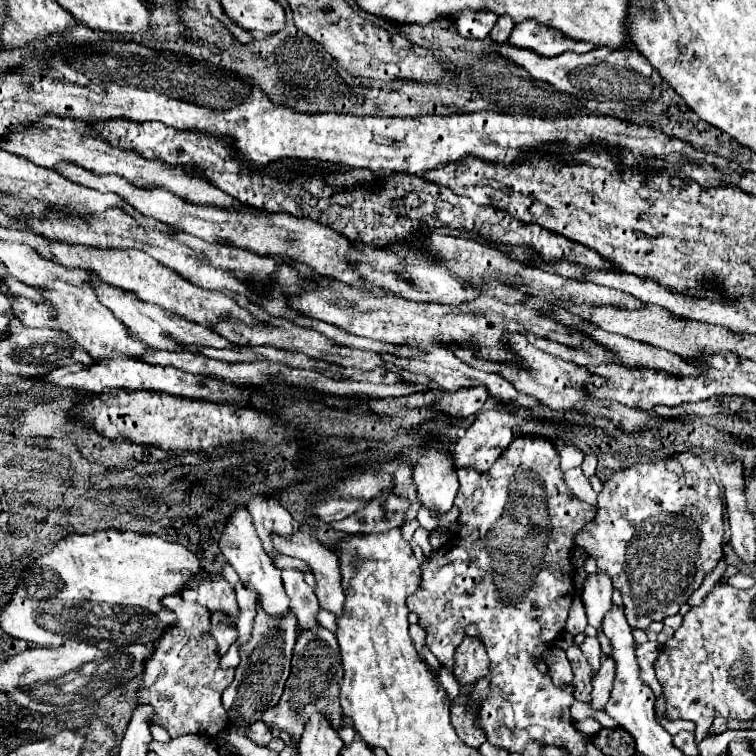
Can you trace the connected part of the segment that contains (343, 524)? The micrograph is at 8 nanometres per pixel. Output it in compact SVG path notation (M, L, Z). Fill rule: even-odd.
M388 494L388 496L378 496L370 500L364 508L356 510L352 516L340 522L332 522L330 526L346 534L388 532L406 522L404 512L408 512L408 500L404 500L402 496Z

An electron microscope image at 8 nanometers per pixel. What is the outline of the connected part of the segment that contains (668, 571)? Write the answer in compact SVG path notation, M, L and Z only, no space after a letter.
M692 452L674 454L674 456L668 456L668 458L660 460L660 462L656 462L656 464L632 464L632 466L622 468L620 472L612 472L610 476L606 476L604 488L598 494L598 514L596 514L596 518L592 522L588 522L582 530L576 532L576 544L580 548L584 548L598 562L598 570L606 572L612 578L614 586L620 590L622 602L624 602L624 616L626 616L632 630L634 628L646 630L652 622L662 622L666 616L676 614L680 610L680 606L690 598L690 594L702 584L704 576L716 568L716 564L722 558L722 534L724 534L722 510L724 510L724 506L722 506L722 496L720 496L718 484L714 482L712 474L704 466L702 458L692 454Z

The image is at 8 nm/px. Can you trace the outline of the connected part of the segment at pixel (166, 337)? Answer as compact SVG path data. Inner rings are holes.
M90 272L88 284L94 286L96 290L96 298L100 300L100 304L104 304L124 326L130 328L132 336L136 336L138 340L144 340L144 344L148 344L154 350L182 350L182 344L202 344L208 346L208 328L200 326L200 324L192 324L190 320L184 320L182 316L176 316L174 312L168 312L156 304L148 304L138 300L136 294L116 288L112 284L106 284L100 276L96 276L94 272Z

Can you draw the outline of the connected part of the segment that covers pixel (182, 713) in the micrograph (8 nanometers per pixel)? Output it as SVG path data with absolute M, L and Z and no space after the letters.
M178 594L166 596L160 604L176 614L176 624L160 636L152 656L144 660L136 702L152 706L154 724L164 726L172 738L182 734L216 738L228 728L228 714L220 696L222 690L232 684L234 670L222 670L218 664L220 654L216 652L216 640L212 640L210 634L210 612L196 602L184 602Z

